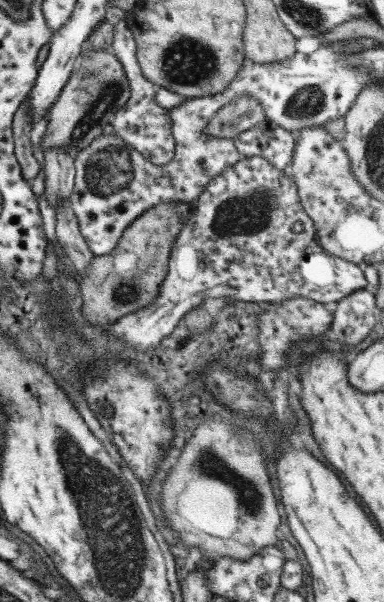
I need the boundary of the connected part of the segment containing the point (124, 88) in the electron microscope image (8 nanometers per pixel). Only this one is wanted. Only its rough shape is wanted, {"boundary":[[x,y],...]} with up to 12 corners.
{"boundary":[[109,50],[81,56],[33,154],[75,158],[131,96]]}

